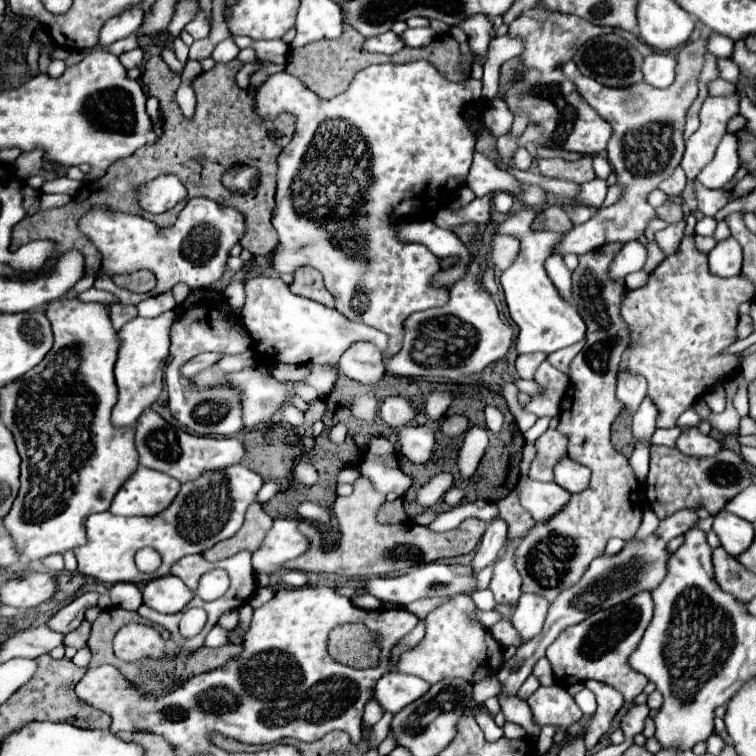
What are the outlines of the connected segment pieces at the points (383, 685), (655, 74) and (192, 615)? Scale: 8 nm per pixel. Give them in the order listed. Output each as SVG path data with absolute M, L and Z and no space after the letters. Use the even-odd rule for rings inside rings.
M392 671L386 673L374 689L374 697L380 701L380 705L390 711L390 713L398 713L400 709L404 709L406 705L414 703L416 699L420 699L422 695L428 693L432 685L416 675L406 675L400 671Z
M652 53L644 59L642 73L644 81L652 87L670 87L676 77L676 57L672 57L670 53Z
M201 608L188 609L183 613L179 630L183 637L189 638L197 635L207 621L207 614Z

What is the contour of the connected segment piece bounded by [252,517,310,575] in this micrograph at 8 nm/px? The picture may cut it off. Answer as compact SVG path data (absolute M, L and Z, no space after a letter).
M276 517L268 531L262 549L252 555L252 567L256 573L274 573L282 569L282 563L302 555L308 549L310 539L298 531L298 519Z

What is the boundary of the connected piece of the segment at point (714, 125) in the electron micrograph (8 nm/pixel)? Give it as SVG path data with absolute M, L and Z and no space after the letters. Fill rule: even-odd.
M724 95L716 99L706 99L700 111L700 127L686 143L686 153L682 157L682 169L700 171L712 161L718 141L728 133L728 121L740 113L740 95Z

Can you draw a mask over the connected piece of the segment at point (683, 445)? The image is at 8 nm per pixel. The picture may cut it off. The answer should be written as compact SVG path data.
M682 431L678 437L678 449L686 455L712 455L720 449L720 443L700 431Z

